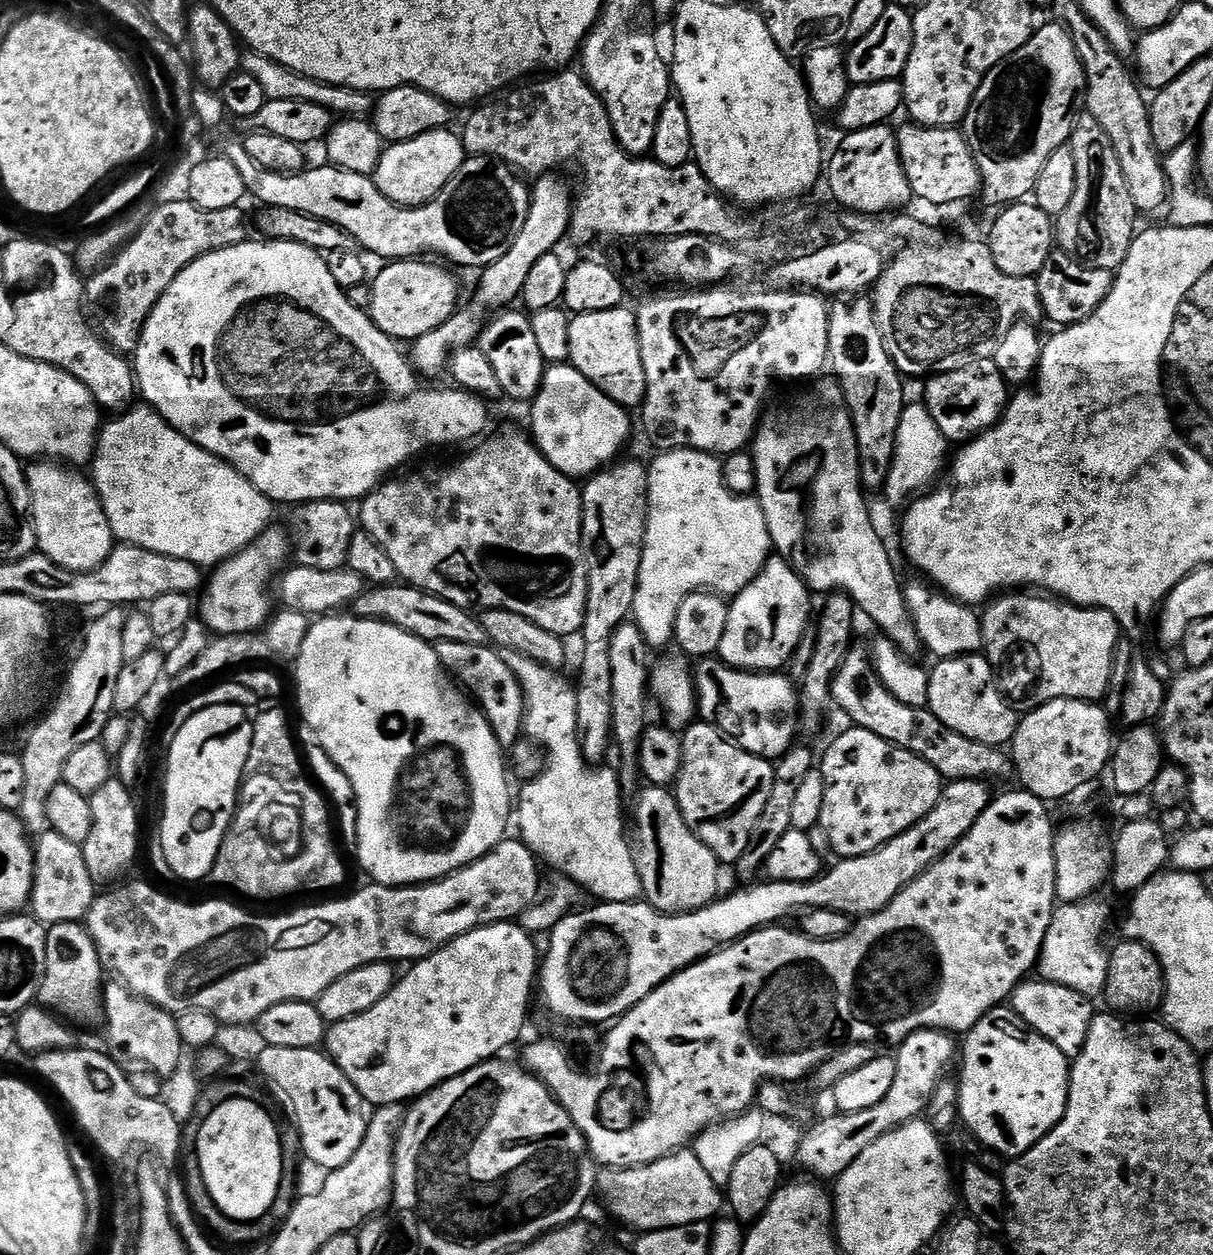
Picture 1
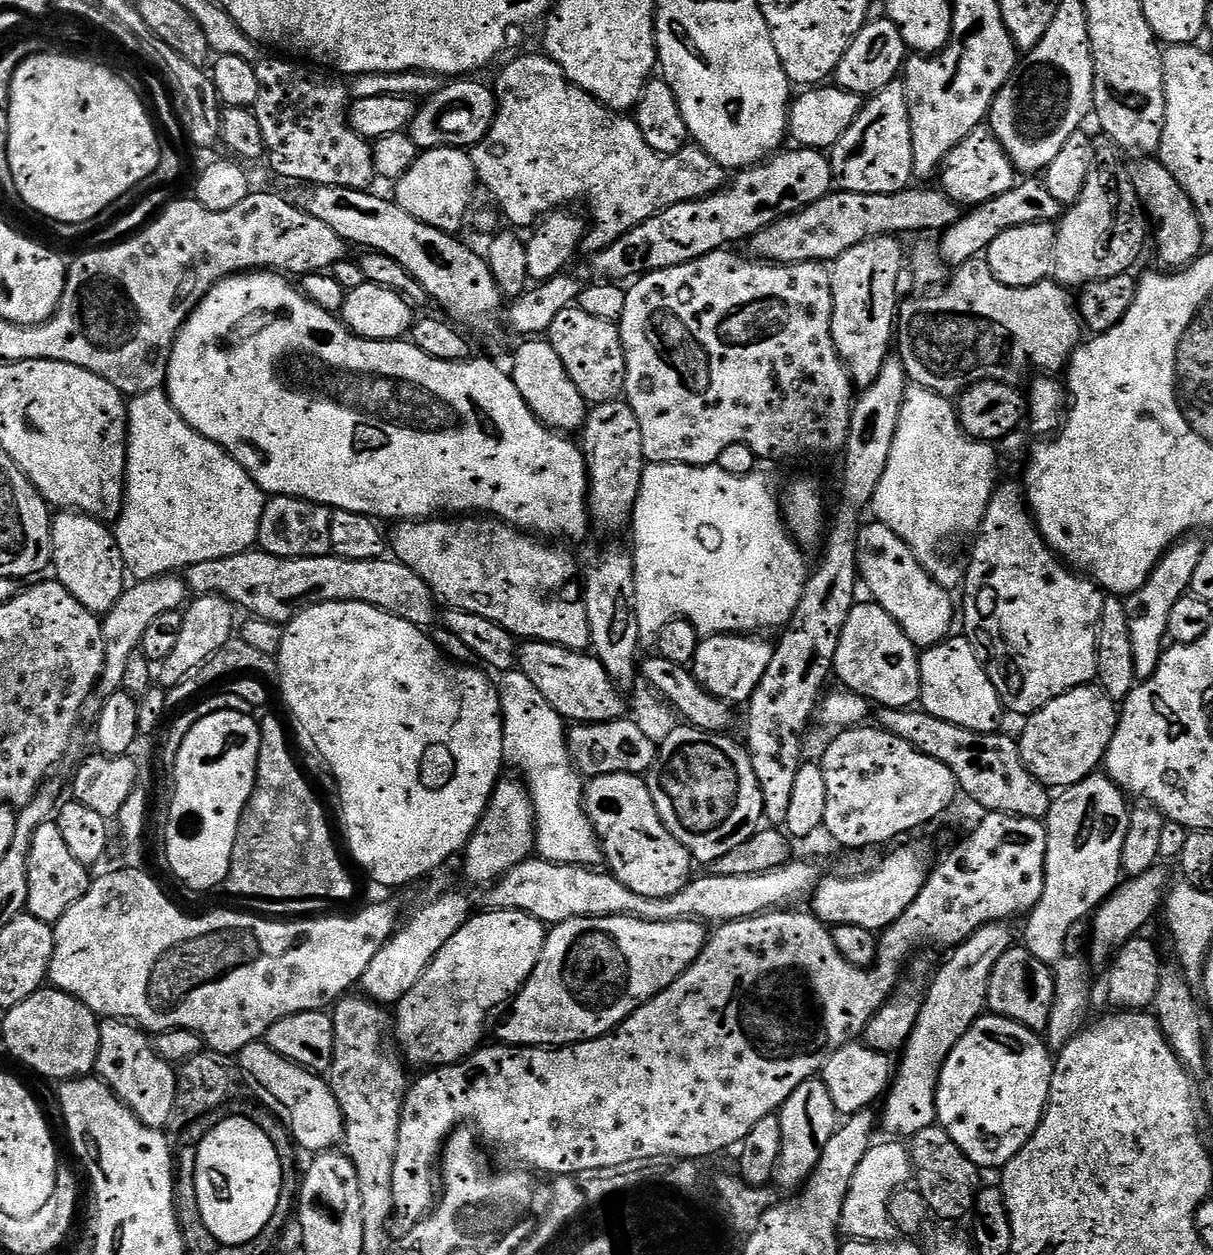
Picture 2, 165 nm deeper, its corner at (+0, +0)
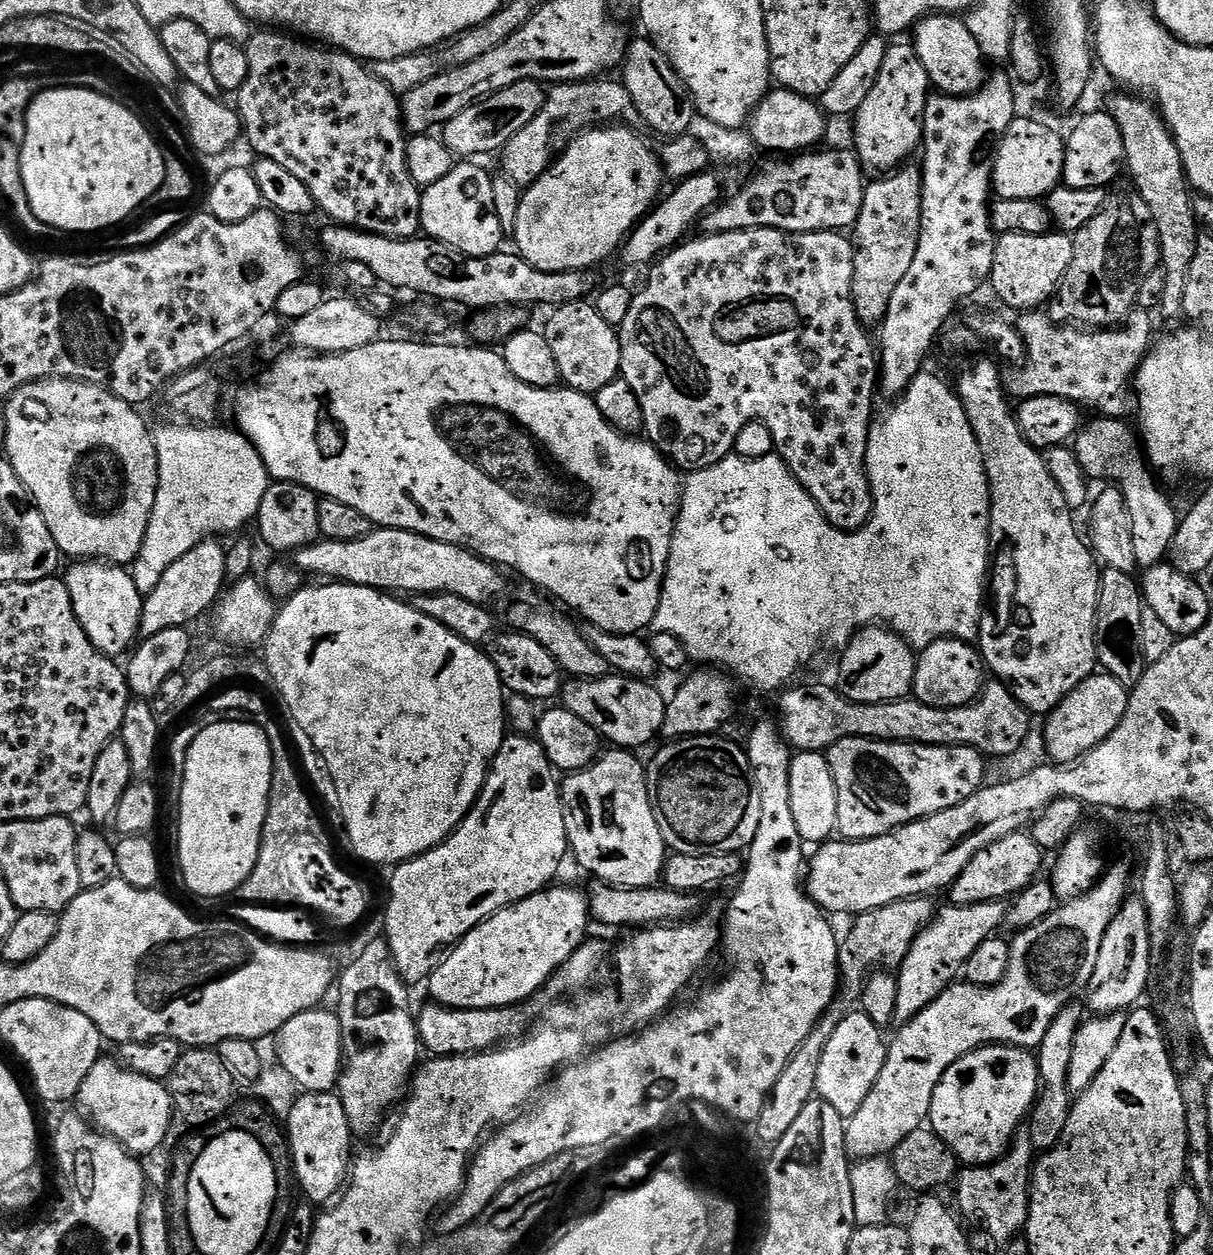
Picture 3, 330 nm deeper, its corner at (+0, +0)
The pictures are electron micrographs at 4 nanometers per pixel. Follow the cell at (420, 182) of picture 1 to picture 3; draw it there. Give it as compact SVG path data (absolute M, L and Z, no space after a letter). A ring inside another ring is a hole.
M476 162L453 163L450 174L420 193L420 226L425 237L456 248L467 256L489 256L501 251L506 233L500 229L494 206L492 176Z

